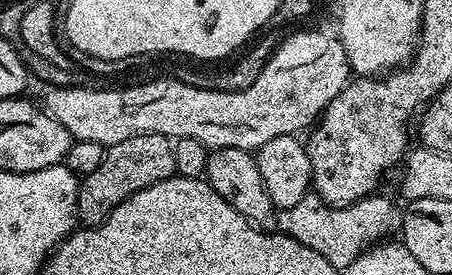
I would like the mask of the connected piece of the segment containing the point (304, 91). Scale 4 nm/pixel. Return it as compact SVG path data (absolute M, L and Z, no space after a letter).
M297 31L278 42L277 50L267 65L263 65L263 73L259 73L255 82L242 91L212 91L187 85L176 77L153 79L150 83L137 83L134 87L49 87L43 110L59 121L59 125L63 125L63 129L67 129L74 140L95 141L106 149L114 147L119 141L127 141L127 137L159 133L174 141L191 137L210 149L230 147L256 152L258 147L267 145L267 141L275 137L297 135L301 130L304 132L312 128L325 106L339 97L350 79L347 53L340 38L333 36L332 39L321 31Z

